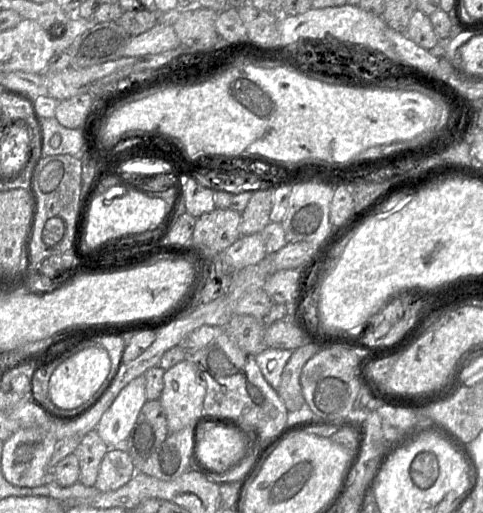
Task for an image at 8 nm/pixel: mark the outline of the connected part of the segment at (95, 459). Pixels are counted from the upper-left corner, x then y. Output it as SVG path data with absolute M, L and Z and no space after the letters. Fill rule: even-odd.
M96 430L90 431L83 437L73 452L79 461L80 483L87 487L95 485L100 463L109 448Z

